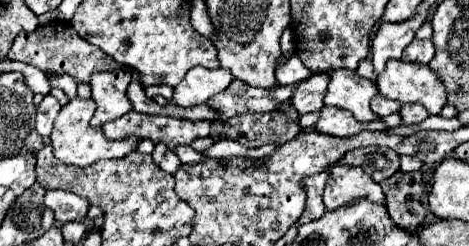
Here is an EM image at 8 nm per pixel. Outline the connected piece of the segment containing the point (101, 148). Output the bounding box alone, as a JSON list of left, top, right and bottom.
[51,97,139,167]

